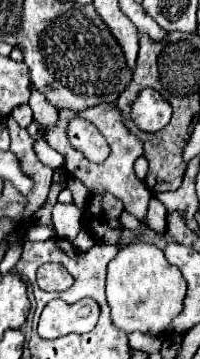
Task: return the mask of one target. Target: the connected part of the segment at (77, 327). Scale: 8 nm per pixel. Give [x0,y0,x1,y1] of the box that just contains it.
[39,298,99,338]

